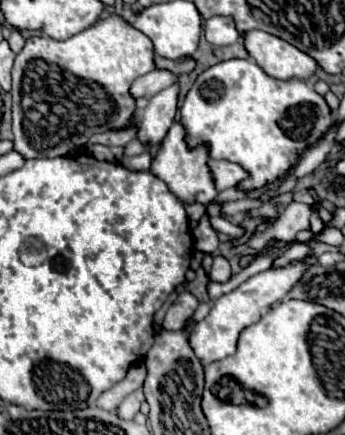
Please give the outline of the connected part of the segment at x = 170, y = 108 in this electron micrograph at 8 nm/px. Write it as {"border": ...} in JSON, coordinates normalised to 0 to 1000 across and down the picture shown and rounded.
{"border":[[[516,191],[464,209],[446,218],[429,237],[429,246],[406,264],[406,292],[400,324],[423,338],[470,329],[481,315],[481,301],[504,283],[510,269],[510,228],[516,228]]]}

